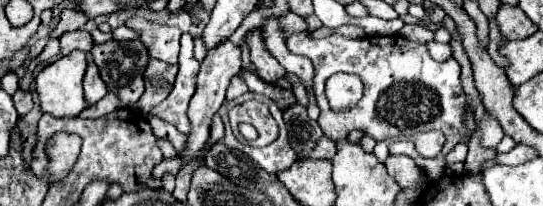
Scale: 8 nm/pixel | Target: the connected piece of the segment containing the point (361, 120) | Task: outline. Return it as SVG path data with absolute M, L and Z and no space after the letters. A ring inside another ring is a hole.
M306 32L292 34L288 38L288 48L294 54L302 54L314 62L314 94L320 106L320 128L324 134L334 140L346 136L350 130L362 130L374 140L412 136L416 132L440 130L446 136L444 148L436 158L426 159L417 164L425 169L430 180L438 180L444 174L444 156L450 152L462 138L466 94L460 84L460 64L456 58L446 62L436 62L430 58L424 44L406 40L402 36L366 36L366 38L344 38L332 34L328 38L310 38ZM346 72L356 74L364 84L364 94L356 106L346 110L332 110L324 86L332 74Z

